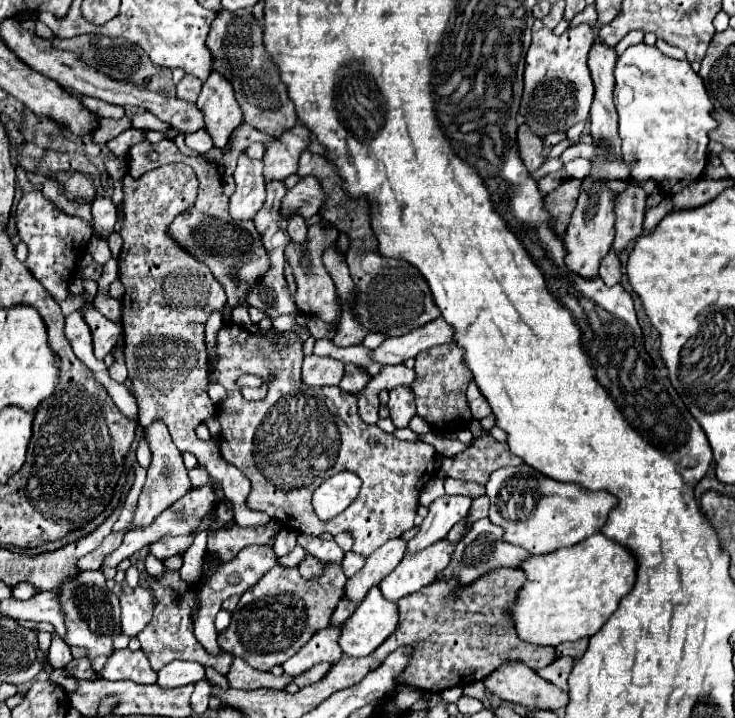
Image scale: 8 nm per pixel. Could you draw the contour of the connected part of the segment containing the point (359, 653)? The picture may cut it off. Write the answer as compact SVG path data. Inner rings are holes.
M372 587L368 591L368 595L362 599L362 603L356 607L354 615L350 619L346 619L338 643L344 651L344 655L348 655L348 657L366 657L376 647L380 647L396 629L398 629L398 605L384 599L384 595L380 593L380 587Z

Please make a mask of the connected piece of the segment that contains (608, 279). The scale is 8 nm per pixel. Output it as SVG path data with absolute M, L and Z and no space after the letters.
M610 251L604 261L602 261L602 267L600 267L600 277L606 285L614 285L620 281L622 277L622 271L620 271L620 259L614 251Z

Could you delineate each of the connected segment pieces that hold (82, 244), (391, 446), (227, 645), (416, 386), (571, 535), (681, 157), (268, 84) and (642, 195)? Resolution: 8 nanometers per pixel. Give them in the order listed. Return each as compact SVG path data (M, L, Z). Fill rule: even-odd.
M42 191L26 193L16 207L16 227L20 239L28 245L26 267L46 287L46 291L60 303L70 297L70 281L78 271L78 263L84 257L84 249L92 237L92 227L84 219L58 211L54 203L46 203Z
M232 323L222 325L218 333L218 363L216 363L216 373L212 375L212 379L222 387L226 387L228 391L228 397L220 405L218 413L218 421L222 425L220 431L222 457L230 463L234 457L232 465L242 469L244 475L250 479L252 491L246 499L246 505L252 511L268 513L272 519L284 523L286 527L308 535L320 535L326 531L336 535L340 531L350 531L354 537L352 551L368 557L388 539L400 537L404 531L414 527L414 515L418 509L420 491L434 475L436 451L428 443L400 441L394 435L384 433L378 425L364 423L358 415L356 395L346 395L346 391L342 391L340 387L306 387L306 383L302 383L304 341L294 331L290 331L290 337L294 339L292 343L270 345L268 335L252 335L248 331L242 331L242 337L238 337L238 325ZM244 373L256 373L264 381L268 381L268 395L264 399L246 401L240 395L236 379L238 375ZM370 439L376 439L376 443L370 445ZM344 469L358 473L358 477L364 481L364 489L360 489L360 495L336 519L322 521L312 507L312 493L316 491L316 487L320 487L322 481Z
M328 563L322 569L320 577L314 579L304 579L298 571L298 567L284 567L284 565L276 565L274 569L270 569L254 587L250 587L238 601L236 609L232 611L232 621L228 625L226 631L222 631L218 635L218 645L232 653L242 657L250 667L260 669L260 671L270 671L274 665L282 665L284 661L288 661L302 645L306 645L310 641L310 637L328 627L332 613L338 605L338 601L344 597L342 591L346 587L346 575L342 571L340 565L336 563Z
M456 343L438 345L418 353L416 357L416 381L410 385L416 395L418 415L428 421L428 425L442 433L462 431L470 425L470 407L466 401L466 387L472 379L470 369L464 363L464 351Z
M526 463L494 471L486 483L486 495L490 497L488 519L494 525L504 527L504 539L508 543L524 547L532 555L572 547L586 537L600 533L606 517L618 505L618 499L608 491L590 491L576 483L550 479L536 469L530 469Z
M644 43L632 45L624 51L624 55L616 63L616 89L614 89L614 105L618 111L618 131L622 139L622 155L624 161L630 163L630 179L638 183L656 181L658 187L666 193L674 193L676 189L682 189L690 181L698 181L702 177L702 171L706 167L706 145L708 145L708 133L718 127L716 117L712 115L714 107L706 95L704 81L698 73L692 71L688 61L678 61L672 57L666 57L656 47L646 47ZM686 137L692 137L700 143L698 153L692 159L686 159Z
M222 9L222 13L216 15L216 19L212 21L206 45L214 55L214 69L220 71L224 77L228 75L230 83L236 89L236 99L244 111L244 123L272 137L278 137L284 131L290 131L290 127L296 125L298 117L294 105L290 103L286 85L280 79L280 71L270 59L262 39L264 31L258 19L248 9L240 9L234 13Z
M628 183L628 187L614 197L616 213L616 237L612 249L620 255L630 241L638 239L644 231L644 211L646 211L646 191L638 185Z

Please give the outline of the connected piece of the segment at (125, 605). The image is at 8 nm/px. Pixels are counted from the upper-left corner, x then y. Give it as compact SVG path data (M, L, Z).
M138 585L130 593L120 595L120 605L122 605L122 633L130 637L138 635L152 619L154 597L150 595L148 589Z

